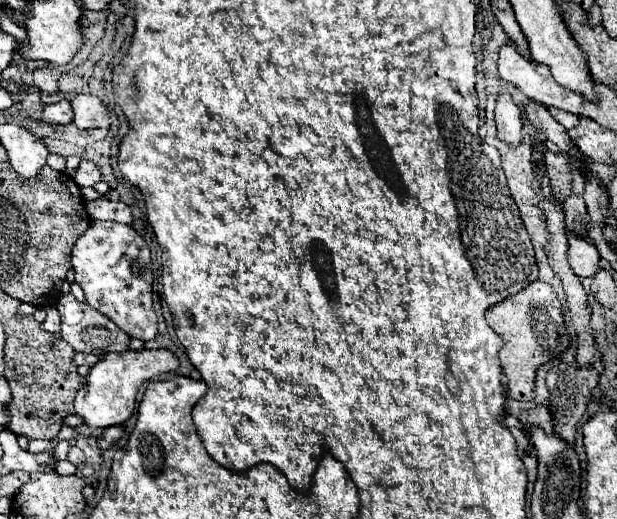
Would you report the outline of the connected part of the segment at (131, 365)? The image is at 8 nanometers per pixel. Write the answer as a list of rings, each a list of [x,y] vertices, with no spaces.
[[[165,348],[111,352],[91,368],[87,376],[87,386],[83,390],[83,398],[75,398],[75,410],[79,416],[85,418],[89,428],[107,428],[123,424],[135,412],[135,398],[141,384],[153,380],[159,374],[175,370],[179,370],[179,360],[171,350]]]

